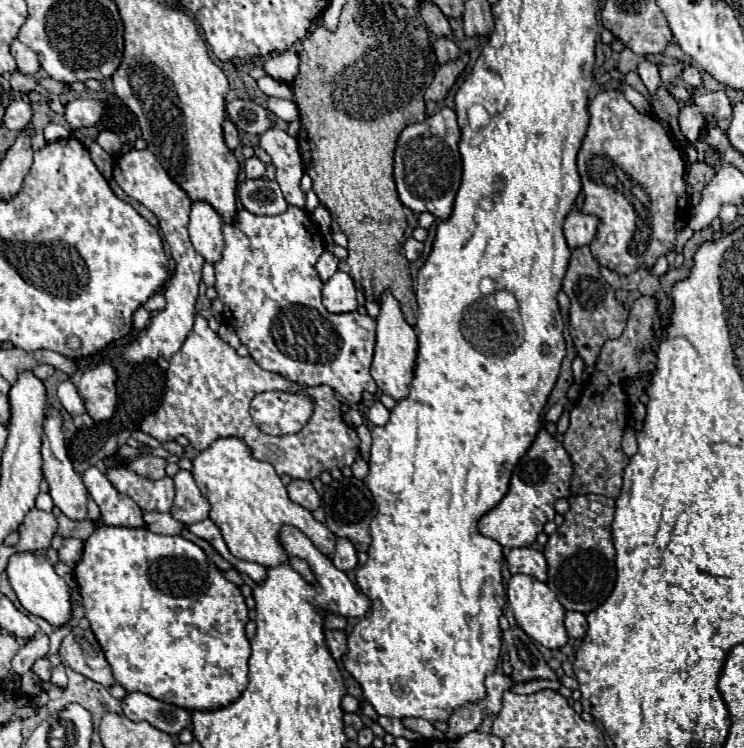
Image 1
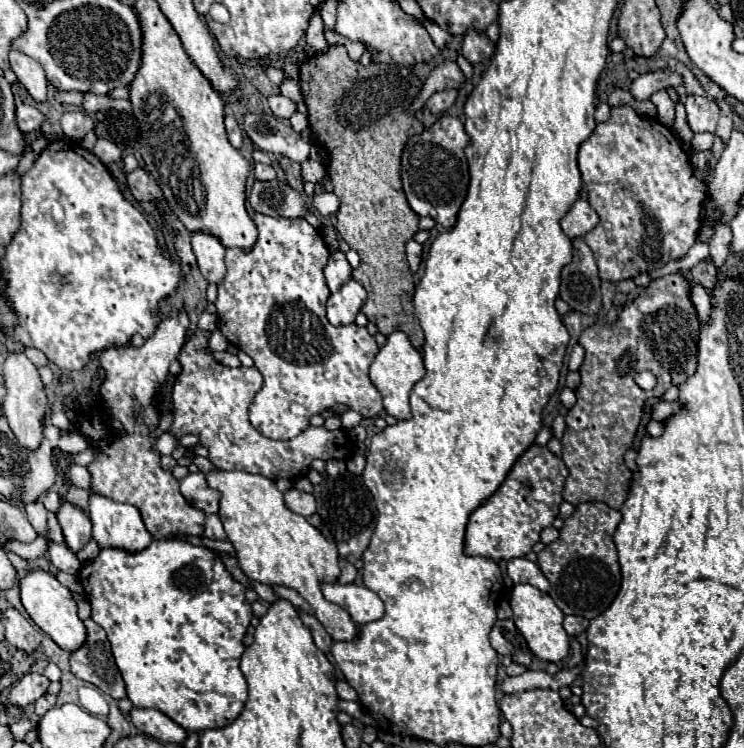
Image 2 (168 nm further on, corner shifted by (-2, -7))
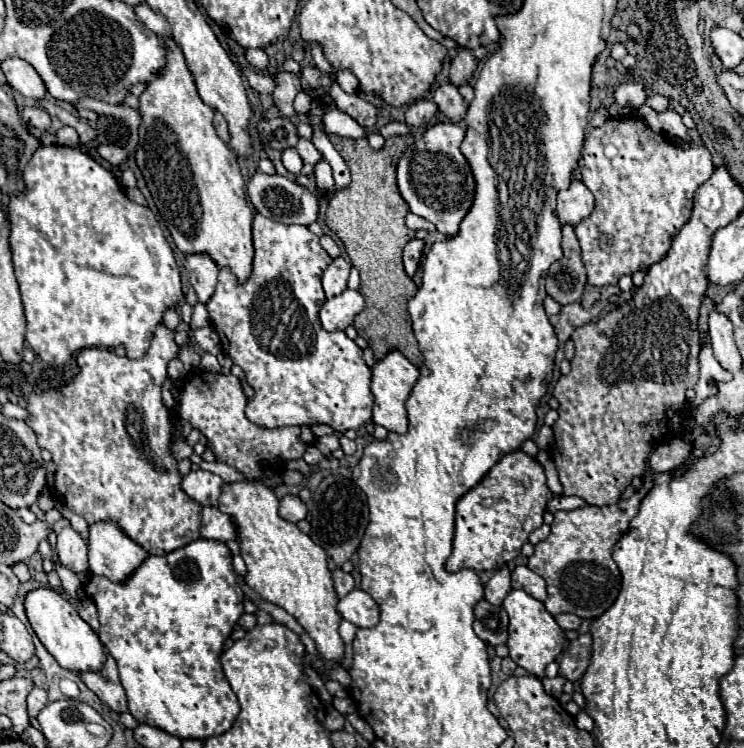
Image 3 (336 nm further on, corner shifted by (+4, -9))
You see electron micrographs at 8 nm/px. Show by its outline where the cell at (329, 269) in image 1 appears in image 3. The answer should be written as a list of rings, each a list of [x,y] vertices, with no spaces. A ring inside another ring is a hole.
[[[341,256],[333,258],[333,262],[329,264],[329,268],[323,274],[323,290],[325,290],[327,298],[337,296],[347,288],[349,270],[351,270],[351,264],[345,258],[341,258]]]

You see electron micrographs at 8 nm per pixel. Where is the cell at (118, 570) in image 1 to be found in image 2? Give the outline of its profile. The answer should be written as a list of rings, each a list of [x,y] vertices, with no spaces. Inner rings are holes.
[[[177,538],[153,540],[151,546],[147,546],[145,550],[141,550],[137,554],[129,554],[129,552],[123,552],[117,548],[103,548],[97,558],[83,564],[83,568],[79,572],[79,582],[83,584],[85,596],[91,604],[91,618],[107,632],[115,662],[117,662],[119,672],[125,680],[127,698],[133,702],[135,708],[157,708],[163,714],[167,714],[173,722],[177,722],[181,728],[193,730],[193,732],[223,728],[223,726],[231,724],[241,714],[241,710],[247,702],[247,682],[239,670],[239,660],[241,660],[241,654],[245,652],[243,636],[247,632],[247,626],[251,622],[253,612],[251,612],[251,604],[245,598],[245,586],[239,584],[237,580],[233,580],[233,576],[227,572],[223,558],[219,554],[215,554],[213,550],[209,550],[205,546],[195,546],[195,544],[189,544],[185,540],[177,540]]]

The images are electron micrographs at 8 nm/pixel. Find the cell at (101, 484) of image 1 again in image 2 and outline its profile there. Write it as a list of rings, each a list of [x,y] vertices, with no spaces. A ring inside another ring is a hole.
[[[91,494],[89,518],[99,548],[119,548],[135,554],[145,550],[153,540],[139,510],[131,504],[119,504],[101,494]]]

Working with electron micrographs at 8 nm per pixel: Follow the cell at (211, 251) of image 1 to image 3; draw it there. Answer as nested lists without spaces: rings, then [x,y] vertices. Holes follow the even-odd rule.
[[[189,254],[185,258],[185,270],[189,272],[189,282],[197,292],[201,304],[205,304],[217,286],[219,266],[209,254]]]

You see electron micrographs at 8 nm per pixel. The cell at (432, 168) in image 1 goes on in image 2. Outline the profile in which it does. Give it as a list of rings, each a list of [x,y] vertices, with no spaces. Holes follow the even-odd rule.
[[[441,116],[429,130],[411,136],[401,156],[401,180],[409,206],[419,216],[429,216],[443,228],[451,228],[457,222],[457,212],[467,196],[469,168],[463,154],[469,136],[459,118]]]

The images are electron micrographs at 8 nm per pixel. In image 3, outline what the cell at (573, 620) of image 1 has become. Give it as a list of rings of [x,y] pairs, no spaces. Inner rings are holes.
[[[559,614],[555,616],[555,622],[561,626],[561,630],[579,630],[581,618],[575,614]]]

